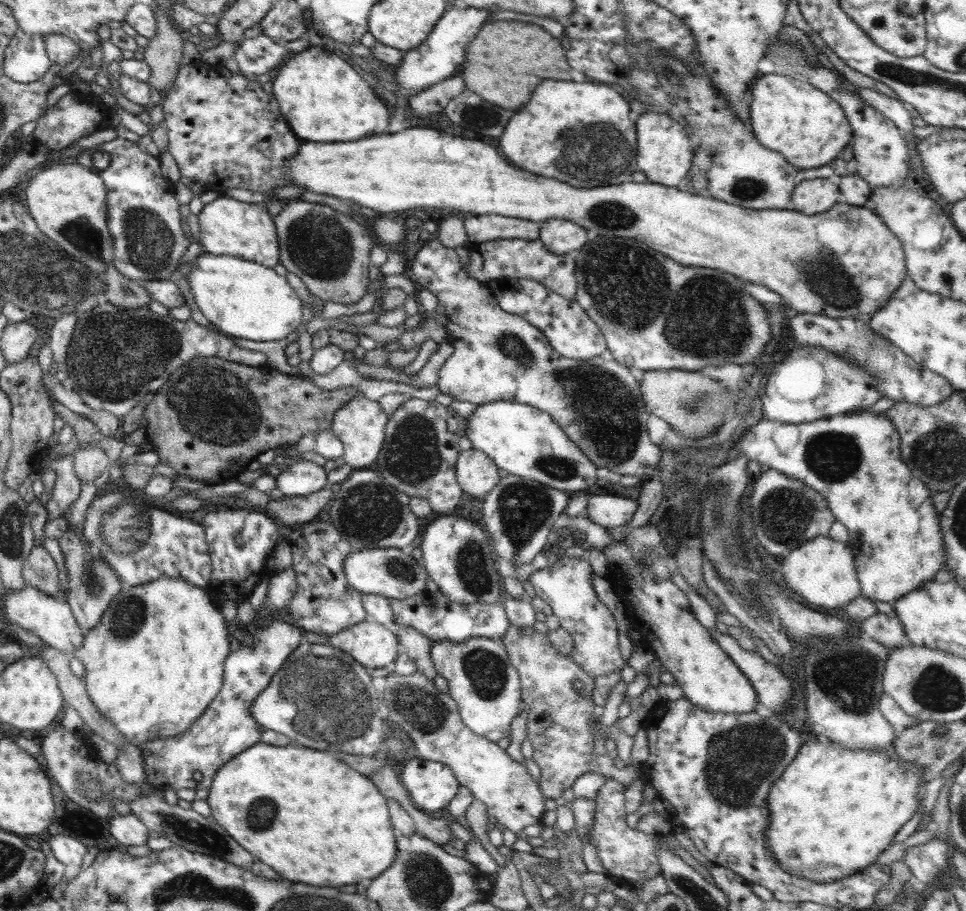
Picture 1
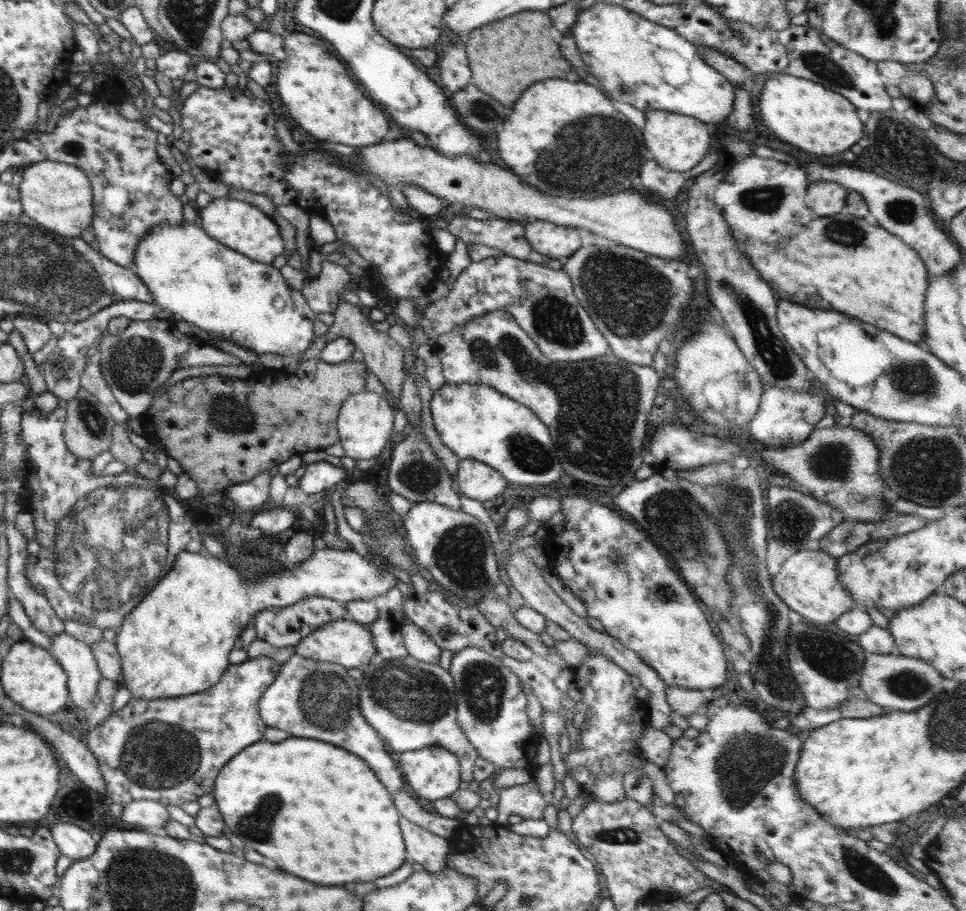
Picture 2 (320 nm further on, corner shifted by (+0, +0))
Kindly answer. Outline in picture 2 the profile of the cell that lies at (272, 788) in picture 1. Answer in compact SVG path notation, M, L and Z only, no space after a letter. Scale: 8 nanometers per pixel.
M310 738L255 742L220 769L212 795L227 830L236 834L246 848L272 858L282 870L316 884L338 886L366 882L373 885L376 878L398 870L408 858L393 797L390 798L388 790L362 758L329 742Z

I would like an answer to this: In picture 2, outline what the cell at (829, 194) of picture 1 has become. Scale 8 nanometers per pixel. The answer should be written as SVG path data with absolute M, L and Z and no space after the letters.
M816 182L808 185L807 192L806 206L820 217L843 212L849 191L836 182Z

